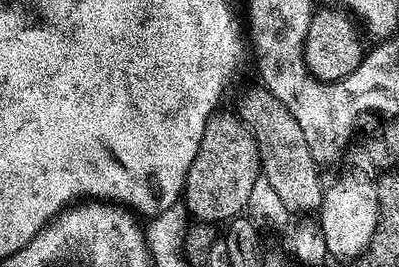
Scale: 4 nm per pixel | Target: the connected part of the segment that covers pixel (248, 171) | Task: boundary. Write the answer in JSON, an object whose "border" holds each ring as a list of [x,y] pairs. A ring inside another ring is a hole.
{"border":[[[220,114],[211,116],[210,121],[205,125],[196,159],[192,161],[192,166],[185,177],[182,204],[187,211],[187,216],[199,224],[217,225],[216,223],[220,221],[229,222],[243,214],[254,183],[261,174],[259,151],[252,132],[242,127],[241,122],[233,114],[232,116]]]}

